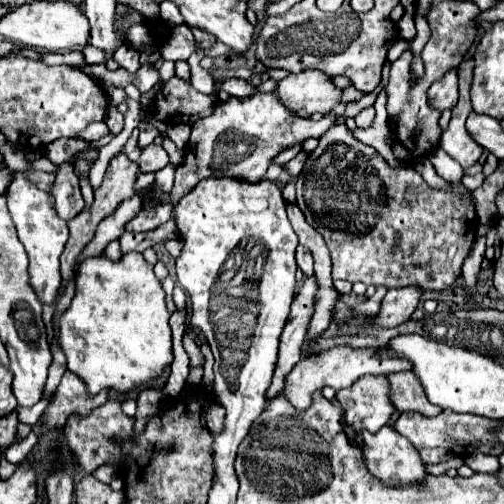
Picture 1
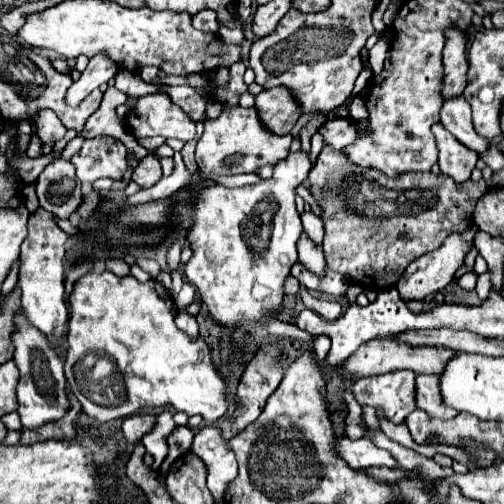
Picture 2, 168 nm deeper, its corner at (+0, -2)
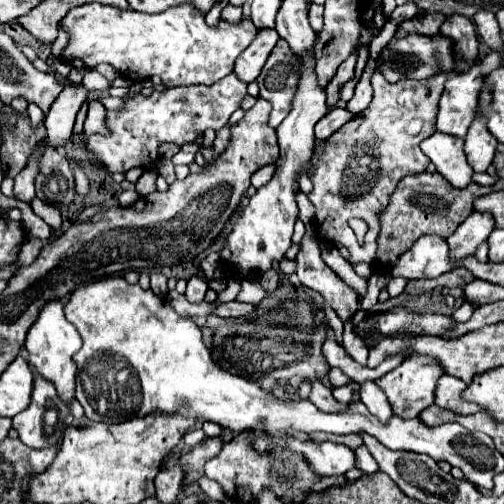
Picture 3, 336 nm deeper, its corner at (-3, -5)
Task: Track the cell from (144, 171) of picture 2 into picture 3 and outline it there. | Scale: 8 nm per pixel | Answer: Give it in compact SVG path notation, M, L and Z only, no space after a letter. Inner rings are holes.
M147 170L141 178L139 178L139 182L137 182L137 194L139 196L147 196L147 194L151 194L151 192L155 192L157 188L155 188L155 172L151 172L151 170Z

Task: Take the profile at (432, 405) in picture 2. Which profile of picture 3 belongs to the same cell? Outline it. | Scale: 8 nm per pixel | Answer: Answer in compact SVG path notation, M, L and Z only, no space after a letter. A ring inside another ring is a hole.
M443 374L439 378L439 386L435 392L435 404L447 410L453 410L457 414L475 414L479 412L479 406L475 406L473 402L465 402L459 398L459 394L467 388L467 384L459 382L459 378Z

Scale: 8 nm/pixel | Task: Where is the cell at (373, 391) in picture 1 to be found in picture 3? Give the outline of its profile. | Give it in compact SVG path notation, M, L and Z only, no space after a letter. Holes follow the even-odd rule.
M413 354L409 358L403 360L401 366L397 366L395 370L387 372L383 378L375 380L375 384L387 394L393 412L401 418L417 418L427 406L431 406L435 400L435 386L437 386L437 378L441 378L443 374L443 366L439 366L437 358L425 356L425 354Z

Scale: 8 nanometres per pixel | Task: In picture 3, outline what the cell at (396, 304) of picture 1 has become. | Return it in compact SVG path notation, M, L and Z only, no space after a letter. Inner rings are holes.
M473 210L473 214L455 230L455 234L447 238L451 248L451 258L461 260L465 256L473 256L479 242L487 240L493 228L495 228L495 220L491 218L491 214Z

